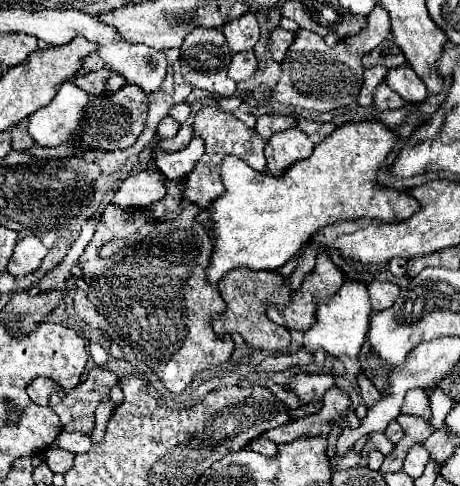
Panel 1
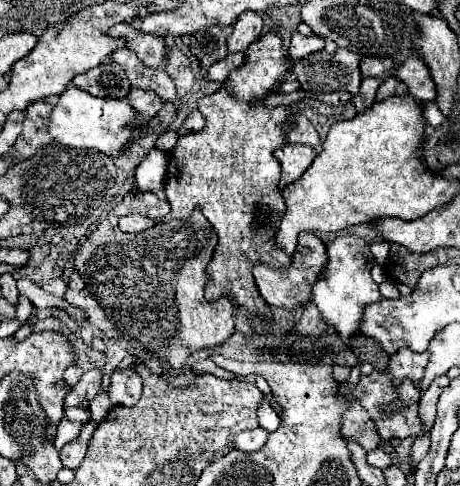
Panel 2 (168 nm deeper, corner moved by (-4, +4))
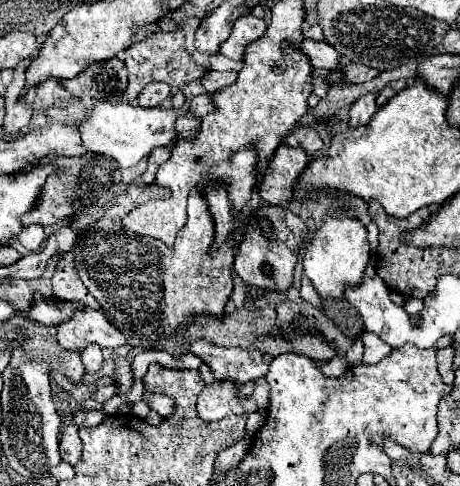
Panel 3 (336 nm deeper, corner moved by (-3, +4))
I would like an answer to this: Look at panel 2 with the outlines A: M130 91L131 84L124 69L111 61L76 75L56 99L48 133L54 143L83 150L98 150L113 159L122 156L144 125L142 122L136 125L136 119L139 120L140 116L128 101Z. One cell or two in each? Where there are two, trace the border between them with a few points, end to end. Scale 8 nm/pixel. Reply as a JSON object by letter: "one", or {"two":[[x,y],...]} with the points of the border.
{"A":{"two":[[71,84],[94,96],[126,98]]}}

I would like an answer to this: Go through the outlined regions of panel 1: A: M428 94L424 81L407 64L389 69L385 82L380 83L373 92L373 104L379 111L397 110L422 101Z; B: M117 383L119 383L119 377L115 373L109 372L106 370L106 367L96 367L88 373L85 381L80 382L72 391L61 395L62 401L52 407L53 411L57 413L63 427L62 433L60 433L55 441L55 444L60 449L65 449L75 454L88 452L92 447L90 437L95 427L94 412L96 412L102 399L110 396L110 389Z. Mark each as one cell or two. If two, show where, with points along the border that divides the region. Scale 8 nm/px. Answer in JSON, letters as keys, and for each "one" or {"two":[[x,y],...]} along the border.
{"A":{"two":[[384,82],[395,90],[407,103]]},"B":{"two":[[63,430],[77,433],[90,435]]}}

